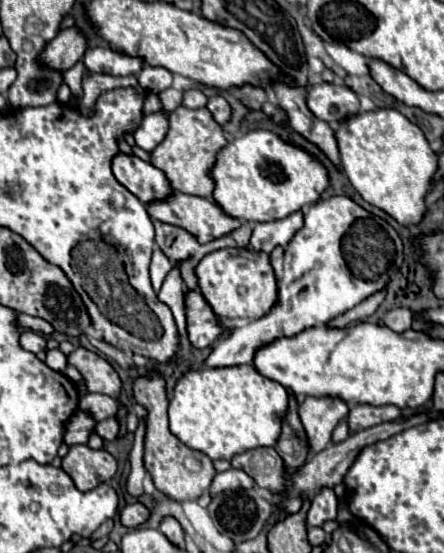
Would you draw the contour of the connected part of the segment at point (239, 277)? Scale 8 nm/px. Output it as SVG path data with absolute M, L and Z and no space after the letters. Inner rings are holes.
M222 248L206 254L196 266L198 288L204 300L210 304L212 312L220 318L262 318L278 296L278 286L274 270L270 266L268 254L244 250L244 248Z

